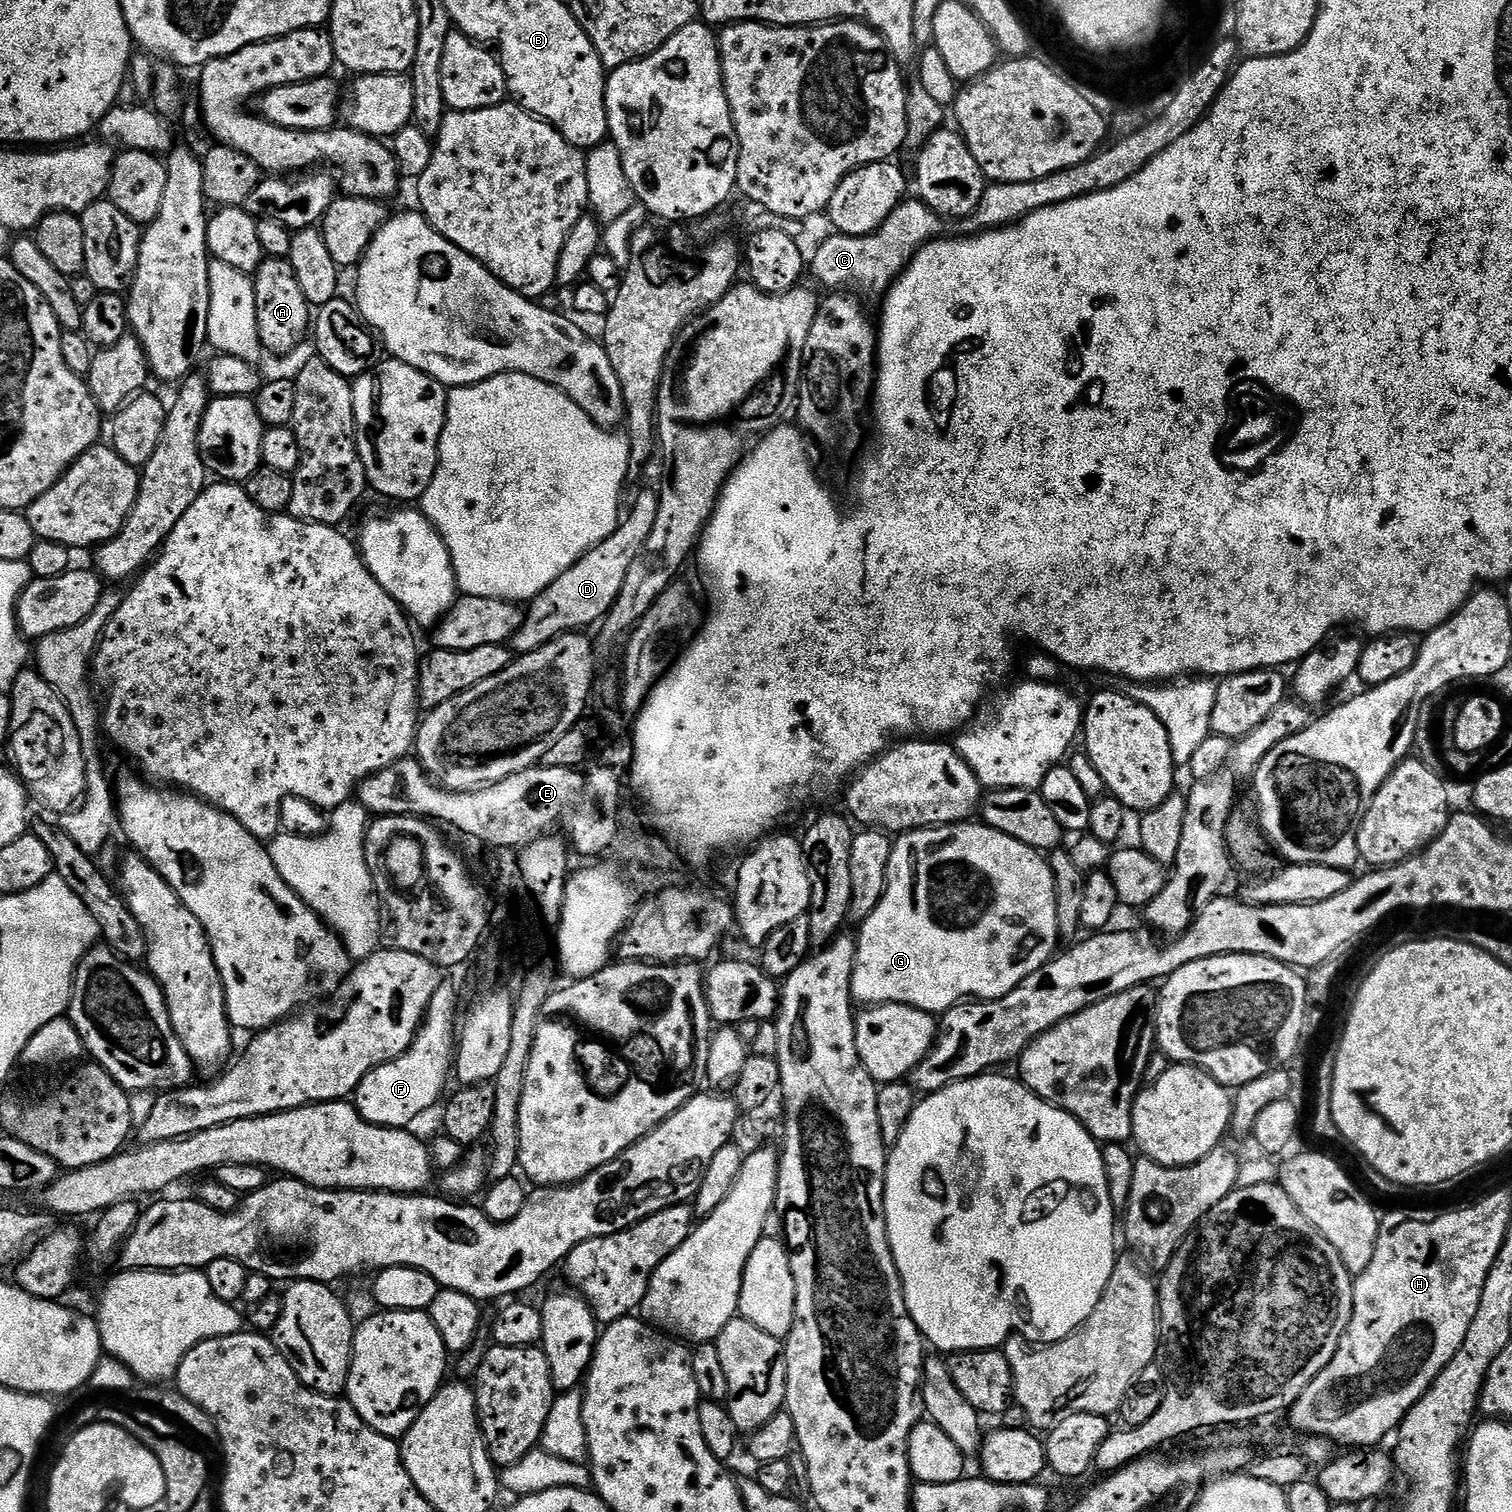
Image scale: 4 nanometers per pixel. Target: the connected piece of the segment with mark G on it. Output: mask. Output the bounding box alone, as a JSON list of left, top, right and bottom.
[852,822,1061,1014]

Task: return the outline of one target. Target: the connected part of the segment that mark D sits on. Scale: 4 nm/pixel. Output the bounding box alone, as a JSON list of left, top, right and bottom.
[511,490,658,654]

